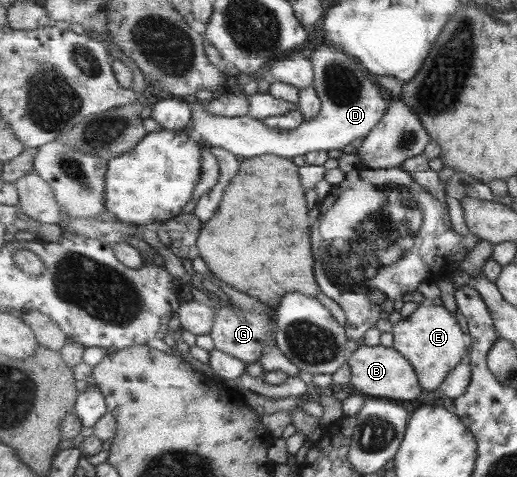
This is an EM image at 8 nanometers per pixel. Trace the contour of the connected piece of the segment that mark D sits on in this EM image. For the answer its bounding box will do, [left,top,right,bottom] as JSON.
[190,44,389,160]

